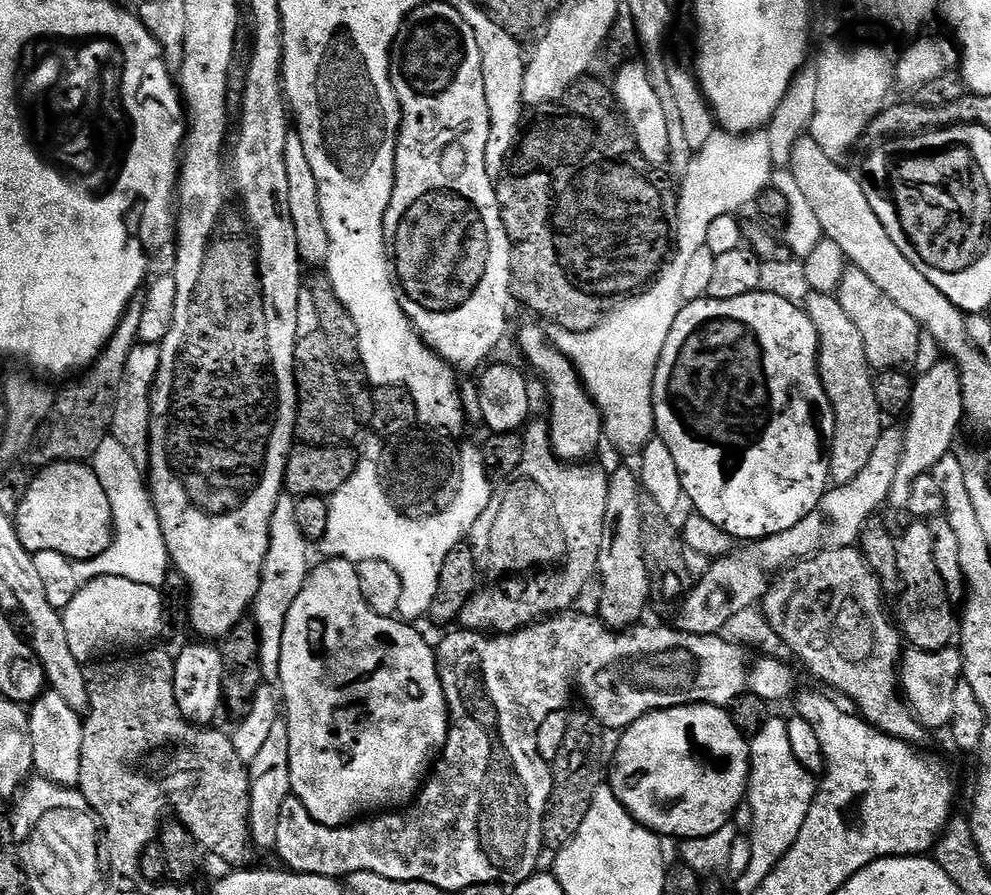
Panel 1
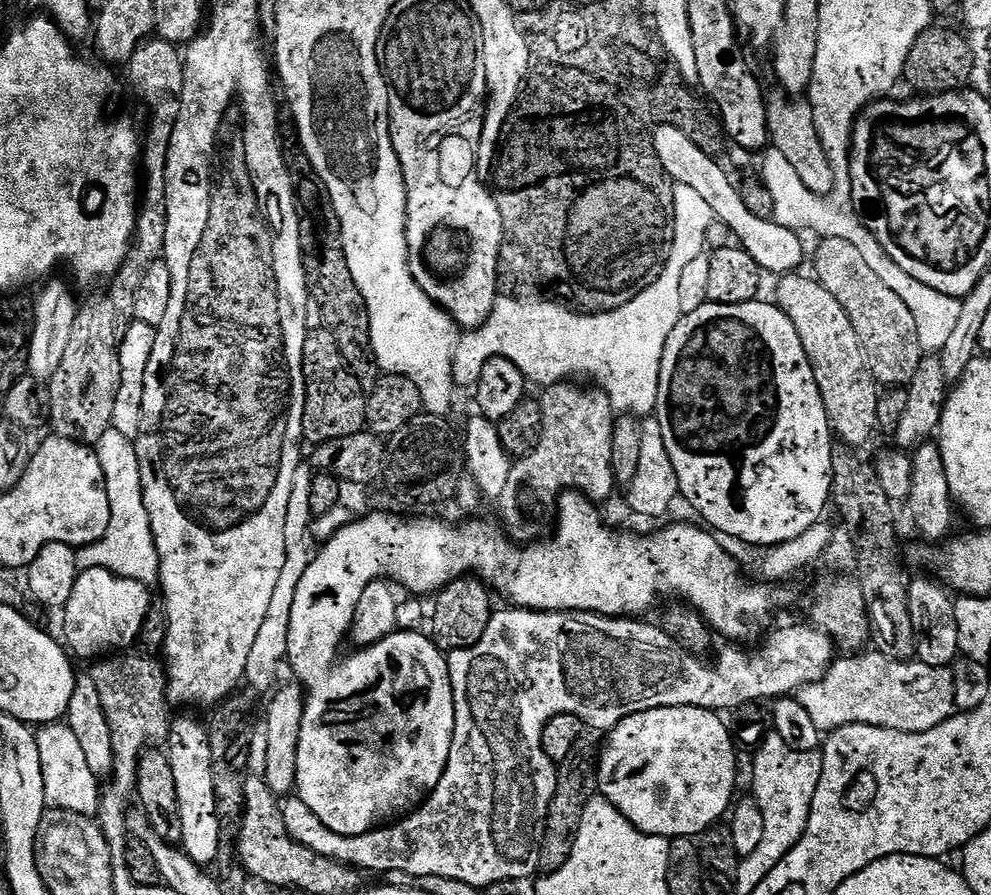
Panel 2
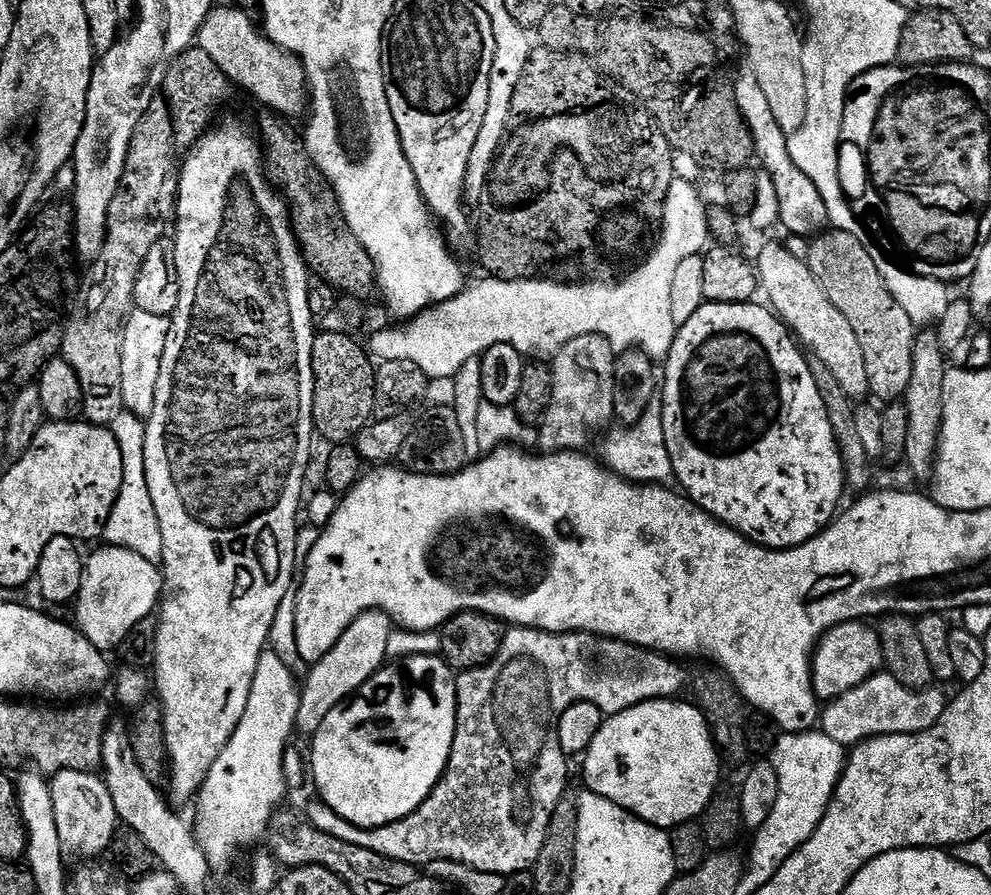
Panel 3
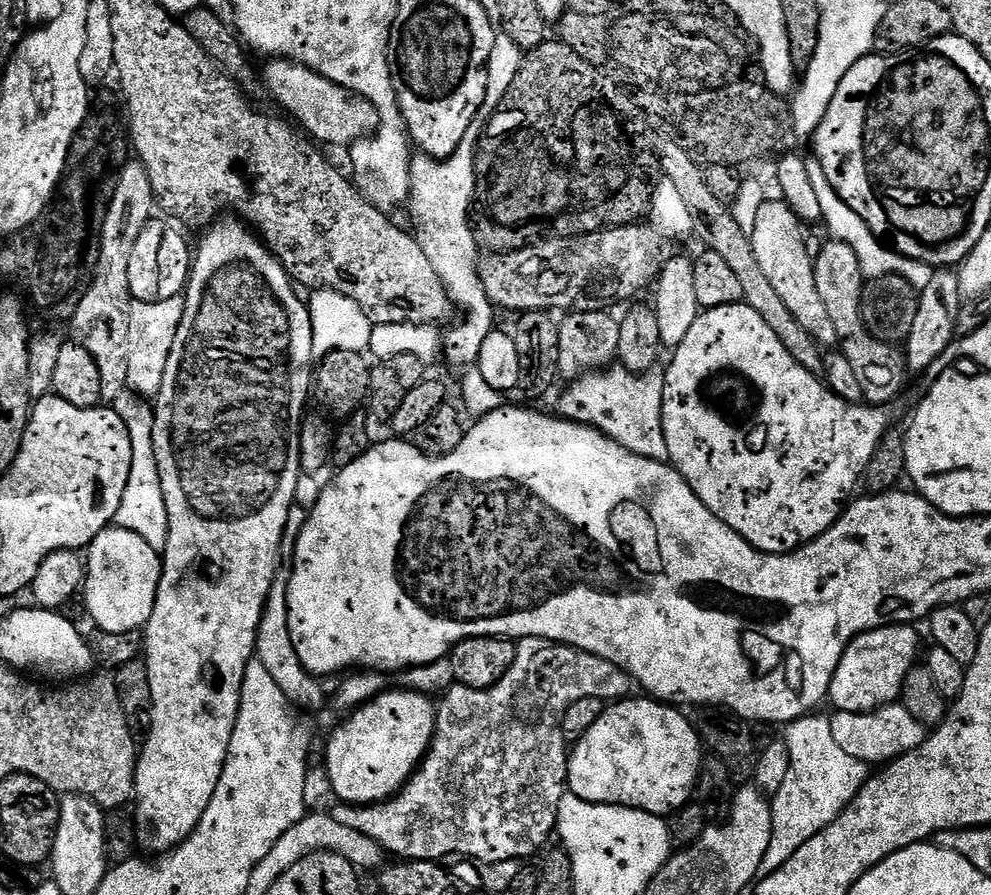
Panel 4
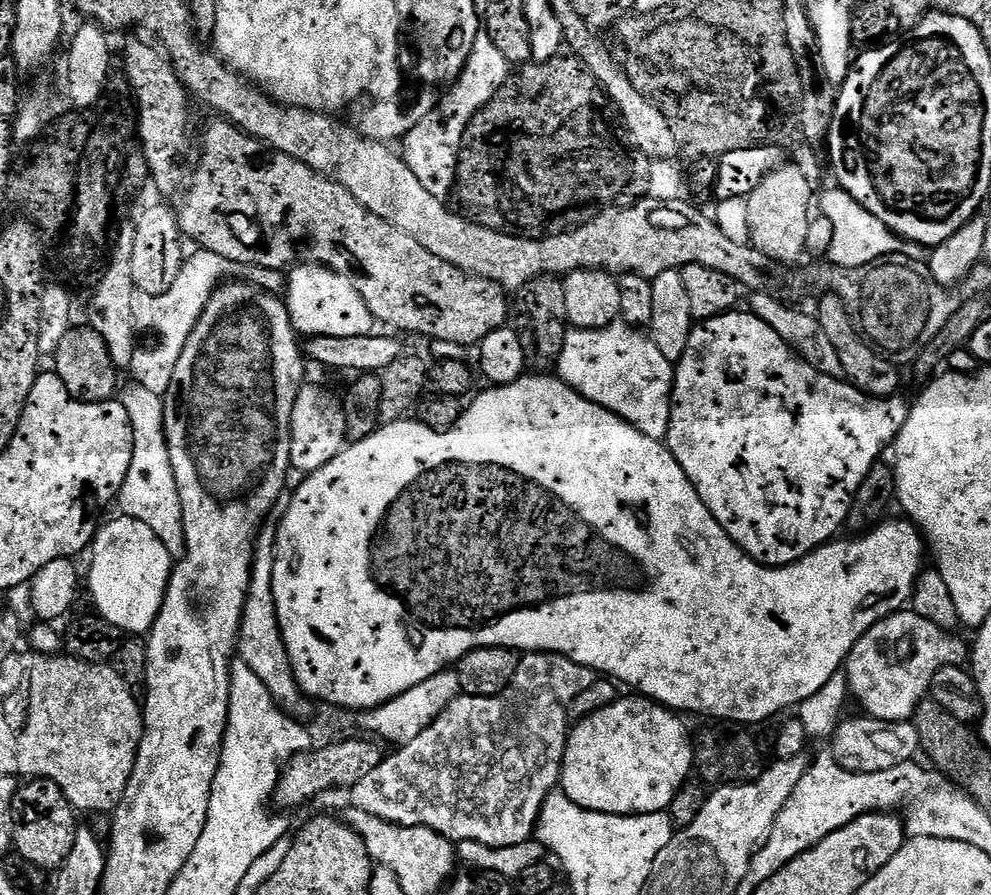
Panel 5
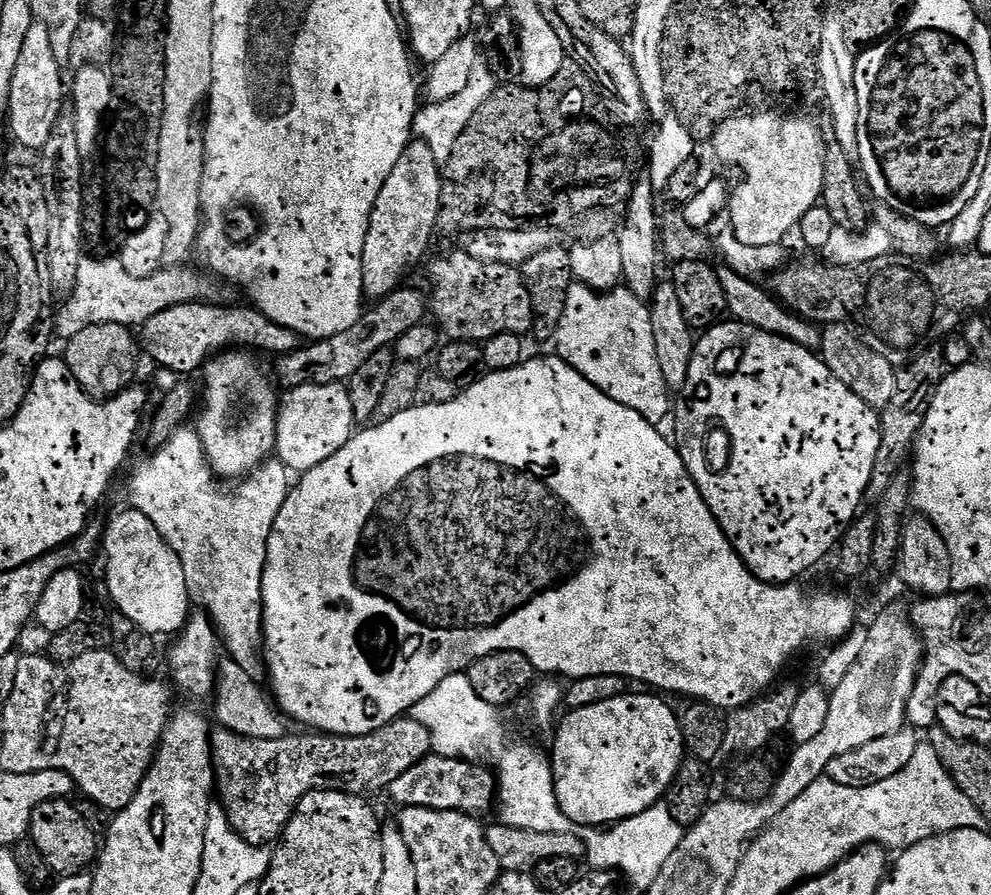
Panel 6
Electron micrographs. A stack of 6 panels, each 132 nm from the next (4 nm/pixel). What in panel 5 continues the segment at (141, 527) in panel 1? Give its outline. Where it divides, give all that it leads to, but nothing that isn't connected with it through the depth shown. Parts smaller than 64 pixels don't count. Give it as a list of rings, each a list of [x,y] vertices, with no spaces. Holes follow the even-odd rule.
[[[132,382],[129,385],[124,396],[122,392],[122,403],[132,419],[134,450],[130,470],[120,488],[119,511],[138,522],[146,522],[146,526],[162,538],[168,553],[179,558],[184,555],[184,514],[178,486],[174,482],[174,470],[170,466],[168,444],[164,440],[164,402],[161,396],[146,390],[141,384]]]

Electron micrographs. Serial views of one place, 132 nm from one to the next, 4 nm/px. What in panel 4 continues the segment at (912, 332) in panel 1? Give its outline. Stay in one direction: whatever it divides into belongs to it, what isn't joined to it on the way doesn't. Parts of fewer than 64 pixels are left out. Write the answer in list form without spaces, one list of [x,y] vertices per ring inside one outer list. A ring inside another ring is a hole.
[[[833,239],[814,256],[812,266],[814,282],[818,286],[818,298],[826,306],[826,314],[830,314],[830,322],[834,322],[838,348],[850,362],[858,384],[862,388],[864,400],[872,406],[888,406],[900,392],[906,377],[906,360],[899,347],[885,344],[873,336],[865,326],[860,313],[860,298],[866,283],[863,270],[859,268],[858,256],[849,245]]]

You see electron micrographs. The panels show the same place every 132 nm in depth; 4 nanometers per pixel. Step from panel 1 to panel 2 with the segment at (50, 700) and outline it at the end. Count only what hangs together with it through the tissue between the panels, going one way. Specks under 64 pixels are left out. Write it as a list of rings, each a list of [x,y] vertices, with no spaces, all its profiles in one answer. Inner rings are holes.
[[[57,722],[43,725],[36,732],[36,741],[42,762],[42,786],[47,807],[95,817],[100,811],[102,784],[86,763],[86,754],[78,742],[78,734],[74,734],[67,723]]]

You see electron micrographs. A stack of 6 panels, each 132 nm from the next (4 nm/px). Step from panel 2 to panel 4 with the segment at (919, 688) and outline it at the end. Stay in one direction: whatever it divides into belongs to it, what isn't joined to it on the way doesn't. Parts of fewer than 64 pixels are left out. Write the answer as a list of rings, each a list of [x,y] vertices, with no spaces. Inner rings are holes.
[[[900,702],[885,704],[872,712],[837,711],[835,715],[831,717],[834,742],[838,742],[850,758],[858,758],[869,766],[883,766],[903,752],[917,748],[926,739],[924,723],[914,718],[914,714],[910,714],[910,710],[906,710]]]

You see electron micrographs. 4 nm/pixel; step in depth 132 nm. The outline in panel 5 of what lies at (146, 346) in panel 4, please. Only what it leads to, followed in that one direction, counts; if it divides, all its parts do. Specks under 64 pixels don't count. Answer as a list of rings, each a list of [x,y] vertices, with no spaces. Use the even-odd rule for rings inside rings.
[[[196,250],[189,255],[180,267],[178,278],[174,278],[174,286],[166,290],[166,294],[154,296],[145,291],[137,289],[134,294],[134,318],[137,329],[149,328],[157,332],[161,340],[153,348],[137,347],[132,367],[130,369],[131,379],[141,384],[146,390],[153,394],[164,397],[170,390],[170,382],[174,378],[174,366],[178,366],[178,358],[182,358],[182,350],[194,330],[194,326],[204,313],[204,307],[208,299],[216,291],[218,285],[225,279],[228,271],[233,271],[233,264],[226,258],[222,258],[213,252]]]

